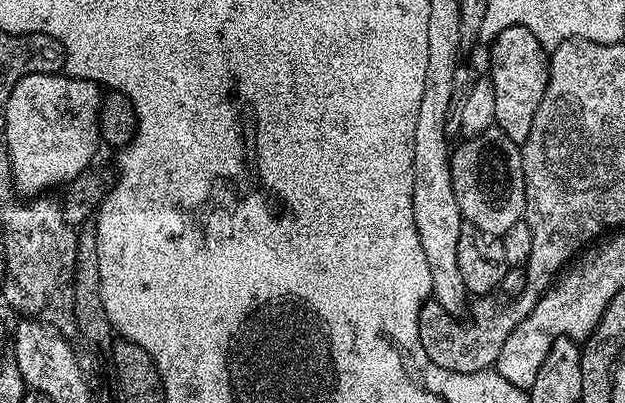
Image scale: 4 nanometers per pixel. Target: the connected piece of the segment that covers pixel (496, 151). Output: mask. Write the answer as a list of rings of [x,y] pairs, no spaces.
[[[496,126],[462,141],[464,143],[456,142],[451,152],[453,193],[457,193],[457,205],[470,226],[502,237],[505,229],[517,225],[524,218],[527,209],[520,144],[509,141],[509,137],[505,137],[505,133]]]

